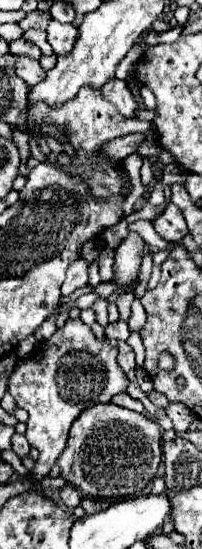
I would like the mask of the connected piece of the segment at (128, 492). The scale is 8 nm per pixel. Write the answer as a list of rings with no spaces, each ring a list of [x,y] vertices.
[[[95,404],[73,422],[67,448],[57,464],[61,478],[83,490],[87,496],[119,500],[137,496],[157,474],[161,460],[161,428],[145,414],[121,408],[117,404]]]

